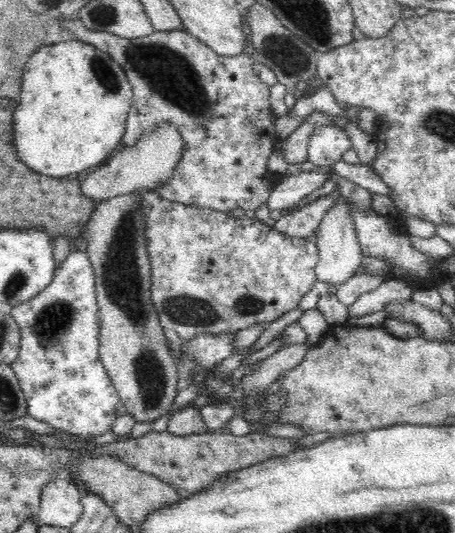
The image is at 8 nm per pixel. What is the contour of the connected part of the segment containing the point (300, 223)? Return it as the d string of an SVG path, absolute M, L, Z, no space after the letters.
M340 190L330 192L328 196L322 196L318 200L314 200L311 204L307 204L299 211L282 215L275 222L274 228L280 233L298 238L313 238L316 230L320 225L320 220L326 216L326 212L337 204L341 198Z

